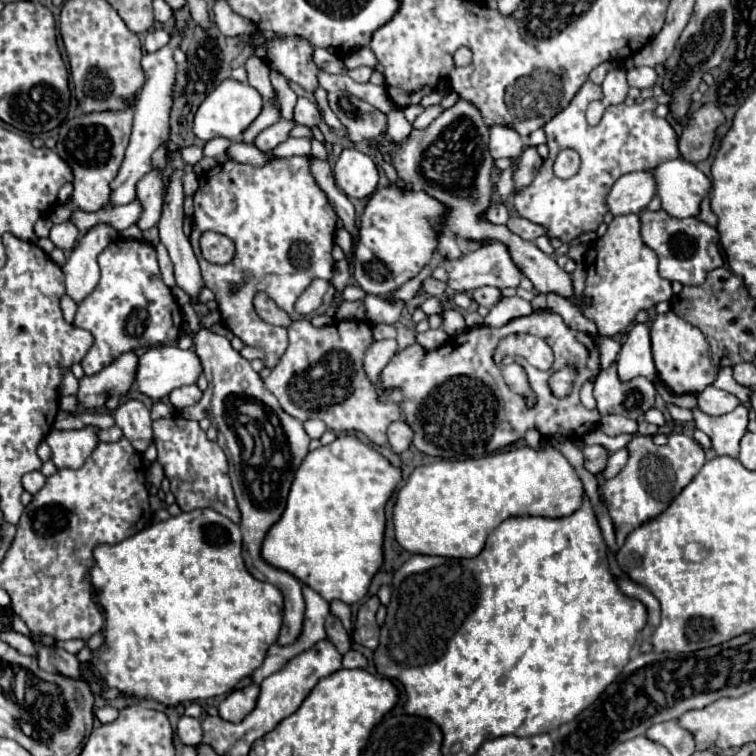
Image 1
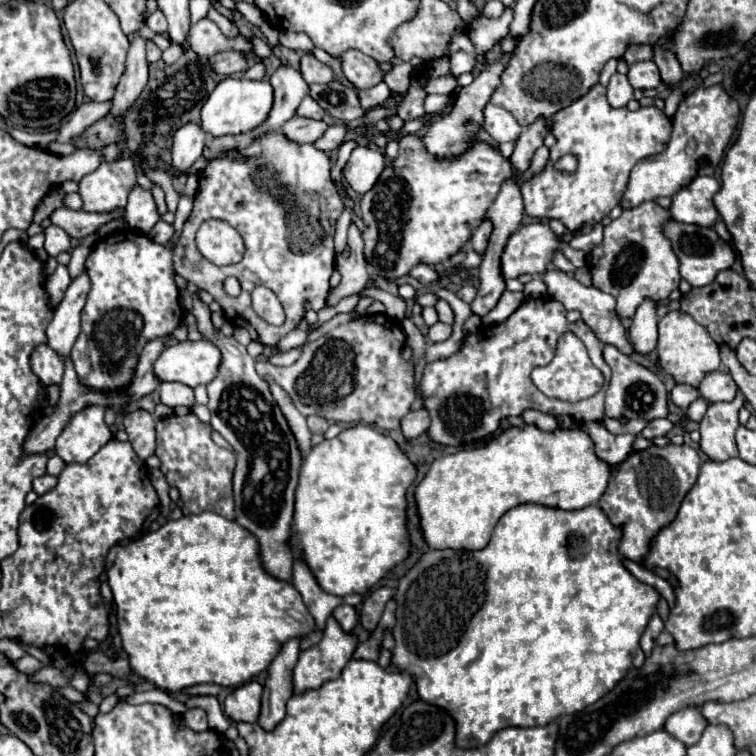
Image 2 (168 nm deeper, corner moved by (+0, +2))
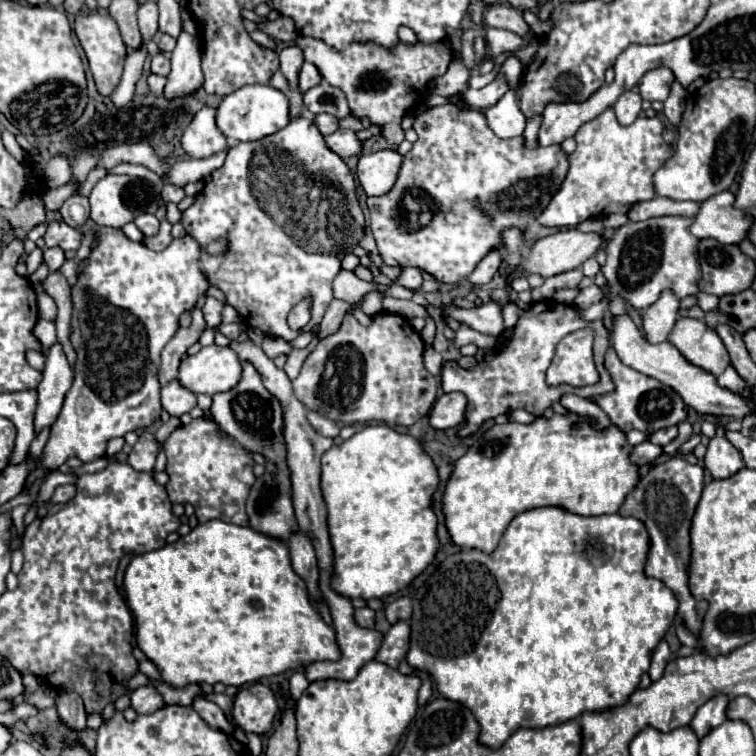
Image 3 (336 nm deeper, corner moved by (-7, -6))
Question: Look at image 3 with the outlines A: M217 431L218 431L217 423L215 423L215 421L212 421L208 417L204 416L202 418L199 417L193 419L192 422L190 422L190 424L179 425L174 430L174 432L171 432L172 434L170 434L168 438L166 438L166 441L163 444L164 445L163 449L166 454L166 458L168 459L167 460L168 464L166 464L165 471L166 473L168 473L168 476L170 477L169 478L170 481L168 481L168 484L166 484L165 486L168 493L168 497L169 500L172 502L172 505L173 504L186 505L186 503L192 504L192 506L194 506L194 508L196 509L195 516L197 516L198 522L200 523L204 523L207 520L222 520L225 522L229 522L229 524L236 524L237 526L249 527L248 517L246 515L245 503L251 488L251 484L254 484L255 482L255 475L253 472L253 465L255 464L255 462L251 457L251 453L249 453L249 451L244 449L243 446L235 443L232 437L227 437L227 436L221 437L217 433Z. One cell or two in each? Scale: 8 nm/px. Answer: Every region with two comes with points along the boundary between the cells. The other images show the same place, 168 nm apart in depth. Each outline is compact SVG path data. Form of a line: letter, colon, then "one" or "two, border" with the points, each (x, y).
A: one

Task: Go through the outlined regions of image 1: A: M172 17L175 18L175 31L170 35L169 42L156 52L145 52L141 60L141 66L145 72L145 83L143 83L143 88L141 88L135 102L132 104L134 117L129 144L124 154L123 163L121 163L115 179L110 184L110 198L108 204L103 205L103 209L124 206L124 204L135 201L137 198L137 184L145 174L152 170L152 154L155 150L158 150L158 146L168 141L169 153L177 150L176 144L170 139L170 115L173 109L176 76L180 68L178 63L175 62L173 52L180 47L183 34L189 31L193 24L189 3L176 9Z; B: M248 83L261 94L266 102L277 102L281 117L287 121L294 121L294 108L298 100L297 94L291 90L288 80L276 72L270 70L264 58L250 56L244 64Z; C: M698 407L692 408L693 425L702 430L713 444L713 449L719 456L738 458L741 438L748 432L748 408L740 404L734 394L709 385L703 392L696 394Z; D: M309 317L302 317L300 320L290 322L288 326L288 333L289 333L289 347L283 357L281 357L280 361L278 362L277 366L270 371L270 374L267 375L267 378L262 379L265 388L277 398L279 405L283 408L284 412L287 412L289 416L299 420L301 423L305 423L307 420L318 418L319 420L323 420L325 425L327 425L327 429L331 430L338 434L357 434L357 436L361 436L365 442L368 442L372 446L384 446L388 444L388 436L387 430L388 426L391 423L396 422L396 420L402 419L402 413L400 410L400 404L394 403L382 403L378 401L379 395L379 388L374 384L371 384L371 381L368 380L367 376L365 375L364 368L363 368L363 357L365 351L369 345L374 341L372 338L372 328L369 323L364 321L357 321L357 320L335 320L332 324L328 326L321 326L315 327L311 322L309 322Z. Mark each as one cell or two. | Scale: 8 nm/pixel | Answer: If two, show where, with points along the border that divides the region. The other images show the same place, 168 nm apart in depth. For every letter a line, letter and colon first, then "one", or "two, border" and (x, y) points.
A: one
B: two, border (270, 70), (270, 84), (275, 92), (277, 101)
C: two, border (739, 405), (721, 415), (708, 415), (697, 407)
D: one

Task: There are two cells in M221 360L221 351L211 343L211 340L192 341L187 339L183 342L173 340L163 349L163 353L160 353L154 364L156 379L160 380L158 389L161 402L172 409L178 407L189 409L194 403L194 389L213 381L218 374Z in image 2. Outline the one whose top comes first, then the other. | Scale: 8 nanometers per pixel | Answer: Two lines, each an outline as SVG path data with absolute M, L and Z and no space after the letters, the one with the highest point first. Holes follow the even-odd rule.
M173 340L155 361L154 372L160 382L179 382L195 389L213 381L221 360L221 351L211 340Z
M160 382L159 395L160 400L165 406L177 409L178 407L187 407L194 403L194 389L186 384L179 382Z

